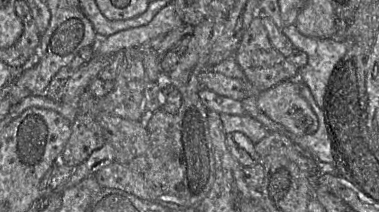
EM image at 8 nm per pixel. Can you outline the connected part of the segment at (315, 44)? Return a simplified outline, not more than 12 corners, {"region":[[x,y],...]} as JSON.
{"region":[[282,28],[307,64],[298,78],[322,109],[322,94],[336,64],[347,52],[344,40]]}

